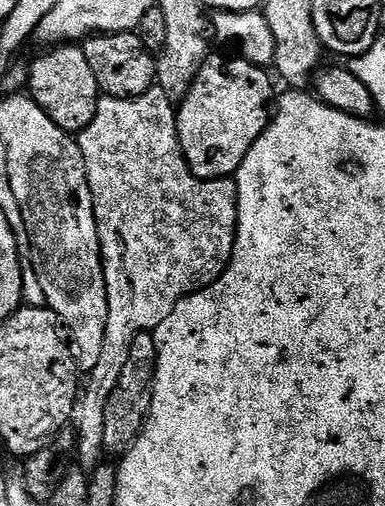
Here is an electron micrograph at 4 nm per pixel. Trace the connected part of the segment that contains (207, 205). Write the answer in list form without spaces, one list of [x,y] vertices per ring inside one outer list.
[[[156,84],[138,98],[117,99],[101,96],[98,100],[98,112],[96,112],[91,124],[88,124],[87,128],[83,128],[81,131],[79,141],[87,168],[87,180],[93,197],[93,211],[95,212],[95,224],[97,225],[97,235],[101,245],[101,263],[105,269],[105,287],[107,288],[107,332],[103,336],[103,353],[99,355],[99,361],[95,363],[95,368],[88,371],[89,383],[86,386],[84,383],[75,407],[75,433],[77,436],[75,458],[80,469],[91,472],[96,466],[102,465],[103,462],[103,455],[105,454],[103,423],[107,412],[107,400],[111,400],[111,392],[115,392],[115,384],[119,384],[119,376],[123,376],[123,367],[127,364],[127,356],[131,356],[131,344],[135,340],[135,336],[148,334],[156,330],[159,324],[163,324],[163,320],[167,320],[167,316],[171,316],[175,304],[179,304],[185,295],[207,289],[229,267],[229,261],[235,248],[235,236],[237,235],[237,183],[232,177],[197,178],[190,172],[177,135],[175,103],[169,99],[167,92],[163,92],[163,88]]]

